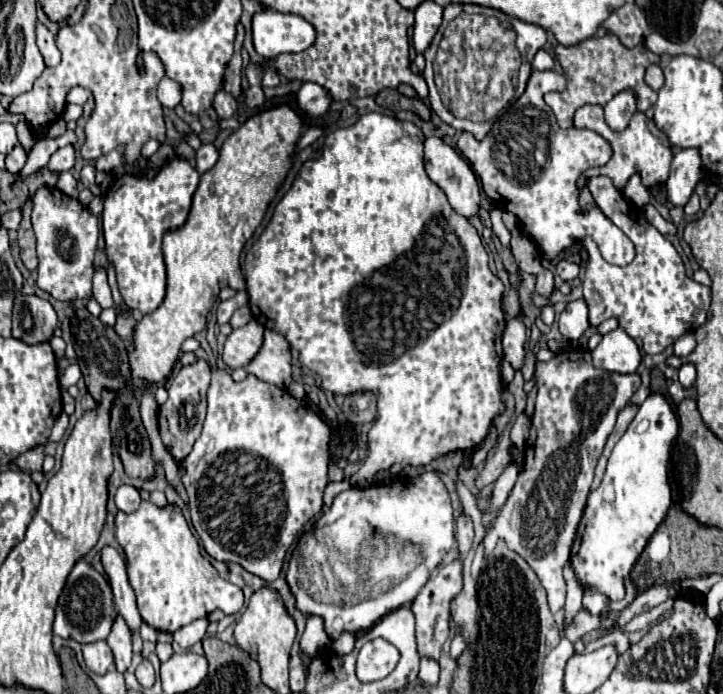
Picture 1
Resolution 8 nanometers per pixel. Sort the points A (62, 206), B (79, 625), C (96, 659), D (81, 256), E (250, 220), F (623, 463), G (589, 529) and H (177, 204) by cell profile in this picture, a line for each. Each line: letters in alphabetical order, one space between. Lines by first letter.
A D
B
C
E
F G
H

